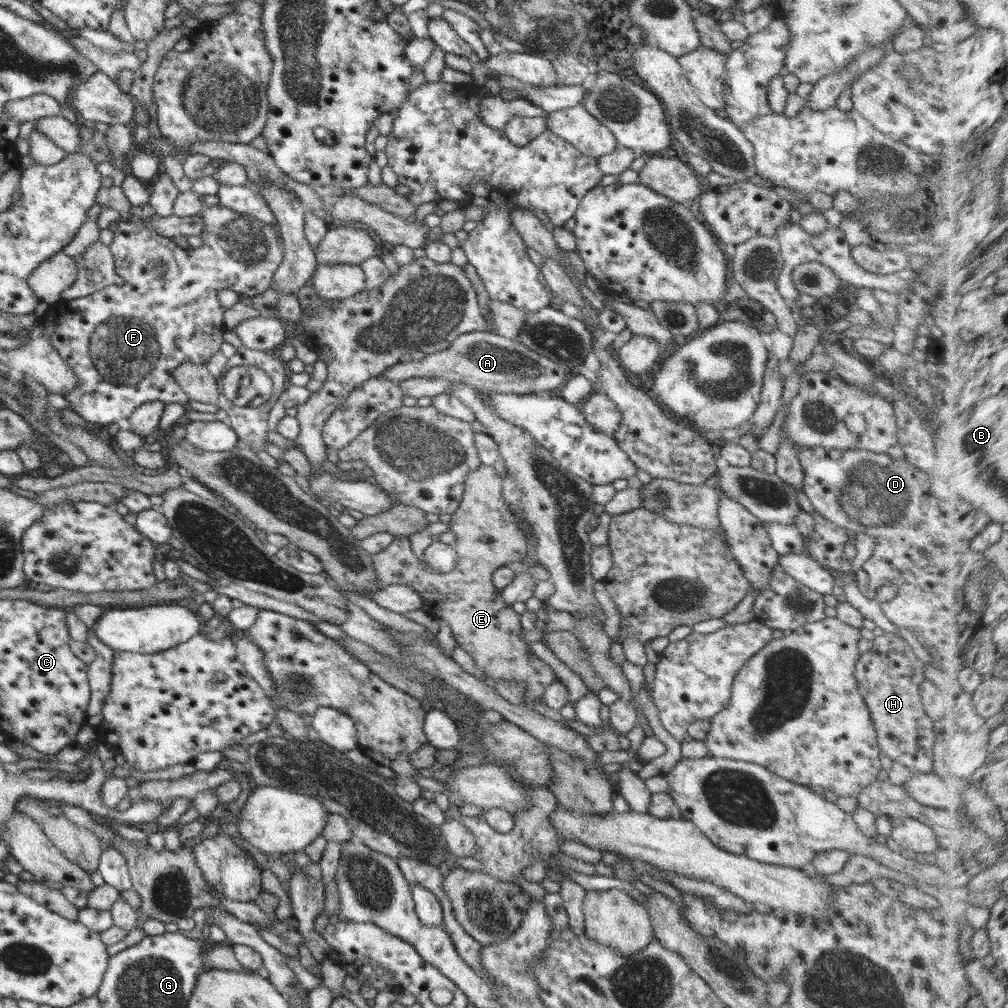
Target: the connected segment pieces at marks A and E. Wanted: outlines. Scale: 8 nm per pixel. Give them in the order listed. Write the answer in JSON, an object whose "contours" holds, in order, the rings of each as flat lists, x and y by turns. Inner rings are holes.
{"contours":[[[484,331,468,332,455,338,443,351,427,354,422,360,410,359,383,370,380,377,396,384,412,377,442,377,460,381,476,389,493,393,536,394,541,390,554,390,569,378,560,364,530,350,519,341]],[[481,465,468,475,460,507,450,518,452,519,449,524,451,531,456,535,456,545,454,546,458,552,456,568,450,570,448,574,436,574,436,570,428,562,421,562,416,558,407,536,393,536,392,542,386,549,371,555,380,589,384,589,390,584,404,584,416,590,424,600,421,609,444,620,450,626,454,640,472,656,475,666,486,674,489,683,501,678,525,682,525,696,543,702,543,694,547,691,548,686,557,680,557,677,550,666,530,650,530,645,522,636,523,628,520,626,520,615,502,601,500,594,498,594,499,591,492,584,493,572,513,560,525,558,527,545,525,532,522,532,520,527,516,525,516,521,508,509,508,503,504,503,502,480,497,476,493,466]]]}

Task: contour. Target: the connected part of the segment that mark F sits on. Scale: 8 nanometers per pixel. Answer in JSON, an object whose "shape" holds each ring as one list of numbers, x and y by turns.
{"shape":[[220,204,204,208,201,214,204,220,202,247,188,250,174,245,154,230,122,218,109,246,116,274,122,283,110,284,88,296,72,300,61,298,48,305,47,312,39,320,41,332,77,378,77,387,68,391,64,398,75,413,93,426,101,428,112,422,124,424,138,406,148,401,186,404,188,395,171,374,183,362,206,365,210,356,220,350,226,328,223,319,225,308,218,301,218,291,230,288,238,295,252,297,271,286,273,274,285,253,283,242,276,235,273,225]]}

